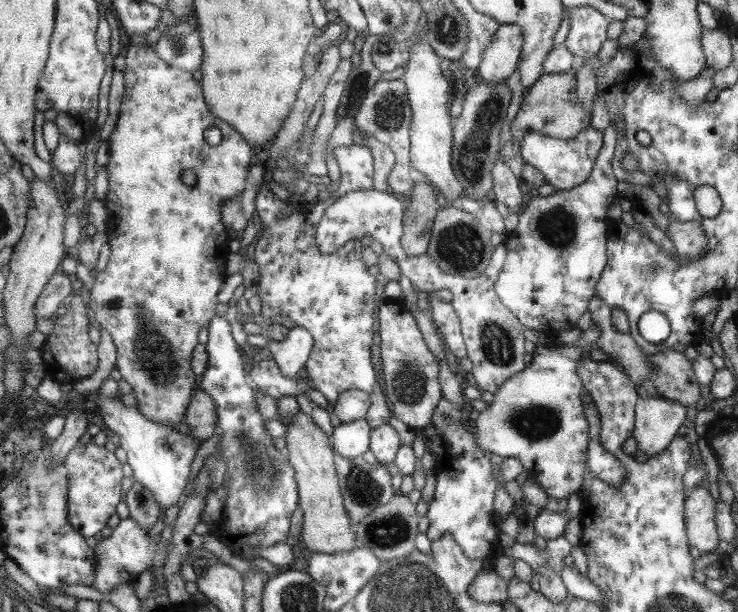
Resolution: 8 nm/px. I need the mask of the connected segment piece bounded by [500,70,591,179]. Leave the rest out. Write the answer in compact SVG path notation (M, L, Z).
M572 70L556 74L544 72L543 76L526 92L520 110L518 110L518 115L514 118L511 126L514 143L505 143L500 150L504 163L518 179L522 178L522 170L526 164L520 153L523 138L532 132L538 132L547 135L549 138L572 140L591 126L591 114L585 110L580 97L576 95L577 85L577 75Z

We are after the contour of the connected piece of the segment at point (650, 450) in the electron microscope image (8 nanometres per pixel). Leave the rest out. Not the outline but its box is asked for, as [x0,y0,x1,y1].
[633,395,687,457]

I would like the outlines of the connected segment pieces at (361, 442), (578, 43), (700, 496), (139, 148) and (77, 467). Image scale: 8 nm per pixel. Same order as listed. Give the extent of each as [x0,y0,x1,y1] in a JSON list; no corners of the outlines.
[[330,418,372,458],[565,6,610,60],[686,487,720,554],[88,44,252,428],[64,440,122,537]]

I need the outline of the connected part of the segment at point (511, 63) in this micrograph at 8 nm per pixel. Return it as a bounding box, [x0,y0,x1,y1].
[478,24,524,84]

